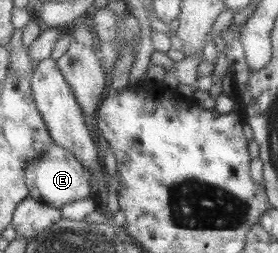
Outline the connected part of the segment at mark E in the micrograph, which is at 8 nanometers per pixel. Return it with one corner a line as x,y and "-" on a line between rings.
56,141
43,157
35,159
29,165
27,185
31,189
30,197
43,200
45,203
60,208
93,195
93,175
91,175
91,170
77,155
71,153

